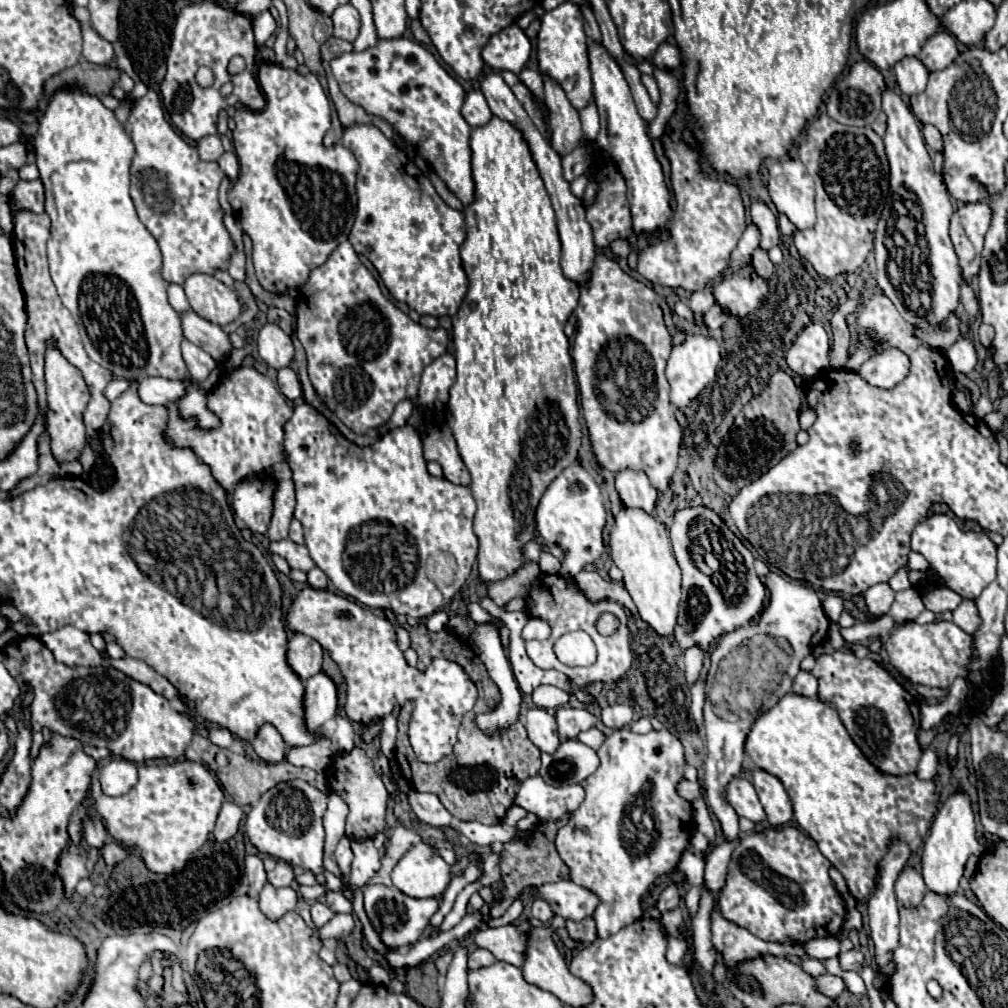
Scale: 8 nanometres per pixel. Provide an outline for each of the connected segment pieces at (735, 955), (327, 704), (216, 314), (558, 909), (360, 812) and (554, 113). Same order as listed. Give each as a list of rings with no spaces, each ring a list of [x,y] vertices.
[[[718,904],[712,908],[712,942],[722,954],[722,964],[714,966],[712,978],[716,984],[724,982],[724,970],[726,966],[734,966],[740,960],[764,956],[764,954],[774,954],[774,956],[804,956],[804,950],[800,946],[790,946],[790,944],[776,944],[776,942],[764,942],[756,936],[752,936],[748,930],[728,922]]]
[[[324,672],[308,678],[304,682],[304,700],[302,700],[306,730],[314,732],[332,716],[336,716],[336,704],[338,704],[336,684]]]
[[[196,273],[184,282],[190,308],[204,320],[224,326],[238,318],[242,306],[232,288],[210,274]]]
[[[560,880],[560,882],[548,882],[542,886],[534,888],[538,898],[546,900],[550,904],[550,908],[554,910],[556,916],[560,918],[570,918],[570,920],[584,920],[586,916],[594,914],[594,908],[598,906],[598,898],[574,884],[572,880]]]
[[[354,748],[352,752],[338,756],[332,764],[328,784],[334,792],[338,792],[350,812],[346,816],[346,836],[350,840],[366,840],[374,838],[378,832],[384,832],[386,828],[386,802],[388,802],[388,790],[382,782],[382,778],[376,774],[372,760],[366,756],[362,748]]]
[[[544,76],[544,94],[546,94],[546,108],[548,108],[548,124],[552,128],[550,144],[560,156],[566,156],[570,154],[570,150],[576,148],[576,144],[584,136],[580,126],[580,116],[566,100],[562,88],[546,76]]]

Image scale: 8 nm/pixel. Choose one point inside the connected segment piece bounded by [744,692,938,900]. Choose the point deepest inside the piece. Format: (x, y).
(851, 810)

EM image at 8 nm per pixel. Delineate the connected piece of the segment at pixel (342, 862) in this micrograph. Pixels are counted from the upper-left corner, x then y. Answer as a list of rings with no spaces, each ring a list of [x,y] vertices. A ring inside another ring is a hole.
[[[344,836],[338,846],[336,846],[336,852],[334,852],[334,860],[342,872],[342,880],[348,884],[350,880],[350,864],[352,864],[352,850],[350,850],[350,840]]]

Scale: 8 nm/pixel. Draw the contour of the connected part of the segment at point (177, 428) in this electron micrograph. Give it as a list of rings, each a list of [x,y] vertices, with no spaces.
[[[240,366],[230,370],[224,380],[220,380],[220,384],[216,384],[208,392],[206,404],[208,410],[218,416],[220,426],[206,430],[200,428],[194,418],[182,418],[178,410],[178,400],[174,400],[166,406],[168,424],[164,430],[164,438],[176,448],[190,448],[196,458],[212,470],[212,476],[226,492],[232,492],[234,486],[238,486],[238,482],[246,478],[270,478],[274,482],[274,512],[268,526],[268,538],[288,538],[296,498],[286,448],[282,446],[286,418],[290,418],[290,414],[294,412],[286,396],[266,374],[260,374],[256,368],[250,366]]]

